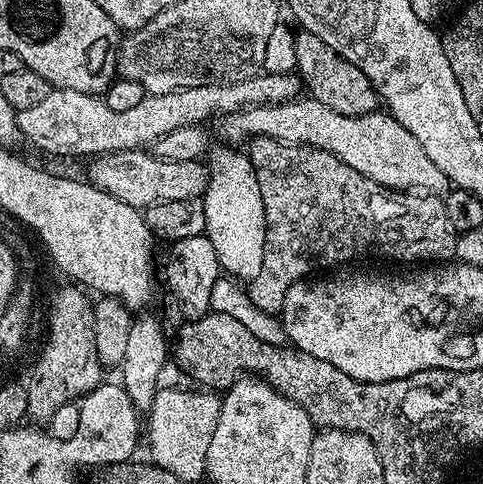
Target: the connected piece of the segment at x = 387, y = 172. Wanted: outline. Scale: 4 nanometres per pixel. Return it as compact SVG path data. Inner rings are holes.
M296 98L283 104L257 104L242 112L232 112L223 122L223 136L227 139L224 141L227 142L268 136L286 144L306 144L308 148L325 150L341 158L345 166L353 166L357 174L365 174L386 188L418 190L423 194L443 194L449 188L447 176L441 174L429 154L421 150L421 142L383 110L370 112L368 116L346 116L329 110L329 106L321 106L316 100Z

